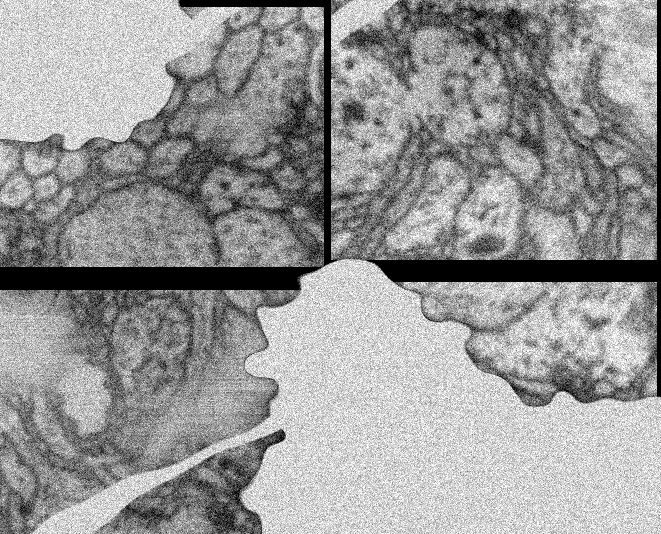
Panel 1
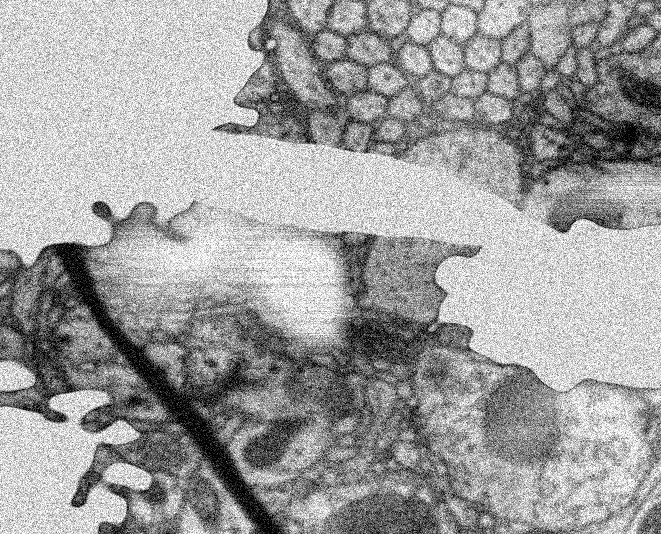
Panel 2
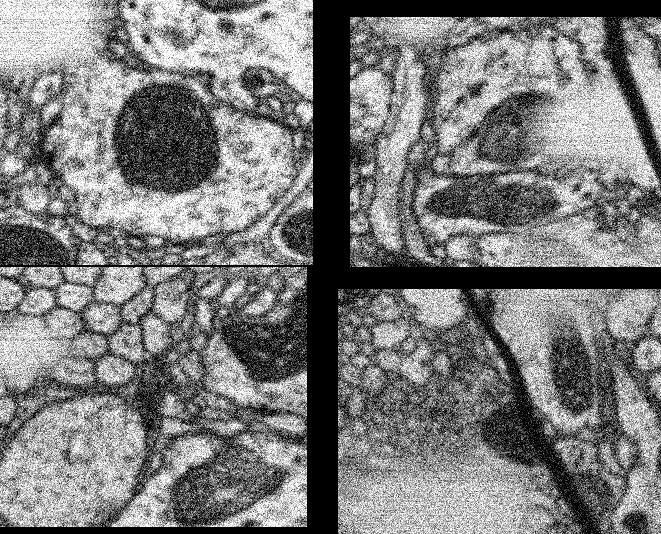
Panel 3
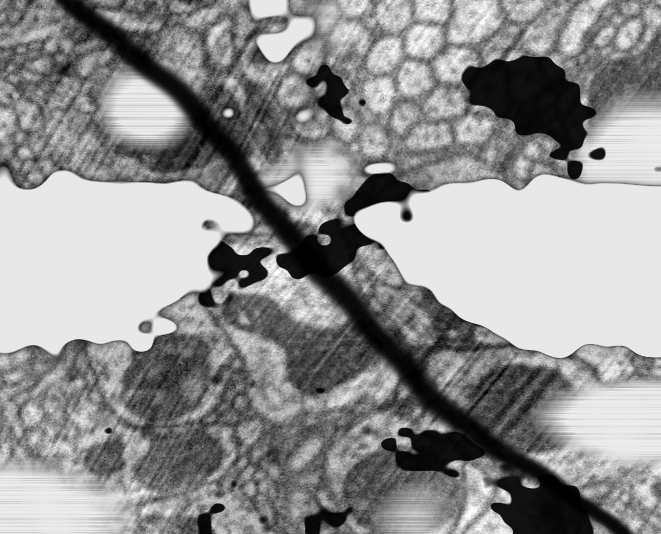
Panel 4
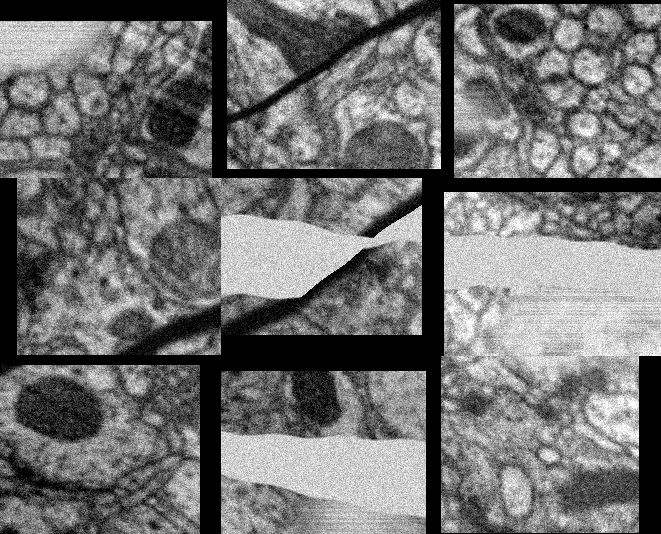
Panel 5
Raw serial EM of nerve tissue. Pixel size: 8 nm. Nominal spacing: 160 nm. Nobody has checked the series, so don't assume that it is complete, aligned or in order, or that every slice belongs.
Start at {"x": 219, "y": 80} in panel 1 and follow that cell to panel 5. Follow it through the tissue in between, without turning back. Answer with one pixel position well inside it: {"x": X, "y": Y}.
{"x": 99, "y": 60}

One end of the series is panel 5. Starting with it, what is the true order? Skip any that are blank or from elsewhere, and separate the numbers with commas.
5, 4, 3, 2, 1

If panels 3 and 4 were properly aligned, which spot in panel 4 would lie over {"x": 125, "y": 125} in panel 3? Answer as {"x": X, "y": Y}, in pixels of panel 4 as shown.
{"x": 477, "y": 396}

